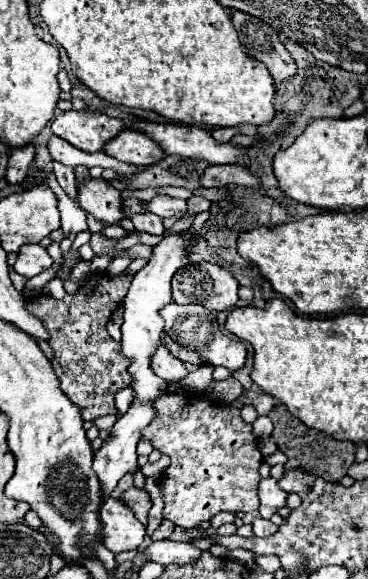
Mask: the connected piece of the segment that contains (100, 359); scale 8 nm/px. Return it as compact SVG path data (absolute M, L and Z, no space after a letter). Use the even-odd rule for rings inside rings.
M97 273L87 279L75 295L53 299L35 295L27 301L27 309L43 321L51 333L52 367L59 378L63 393L83 409L85 421L95 421L103 415L115 415L115 393L129 387L129 361L121 355L121 343L113 341L105 329L113 311L123 305L123 295L129 289L133 273Z

